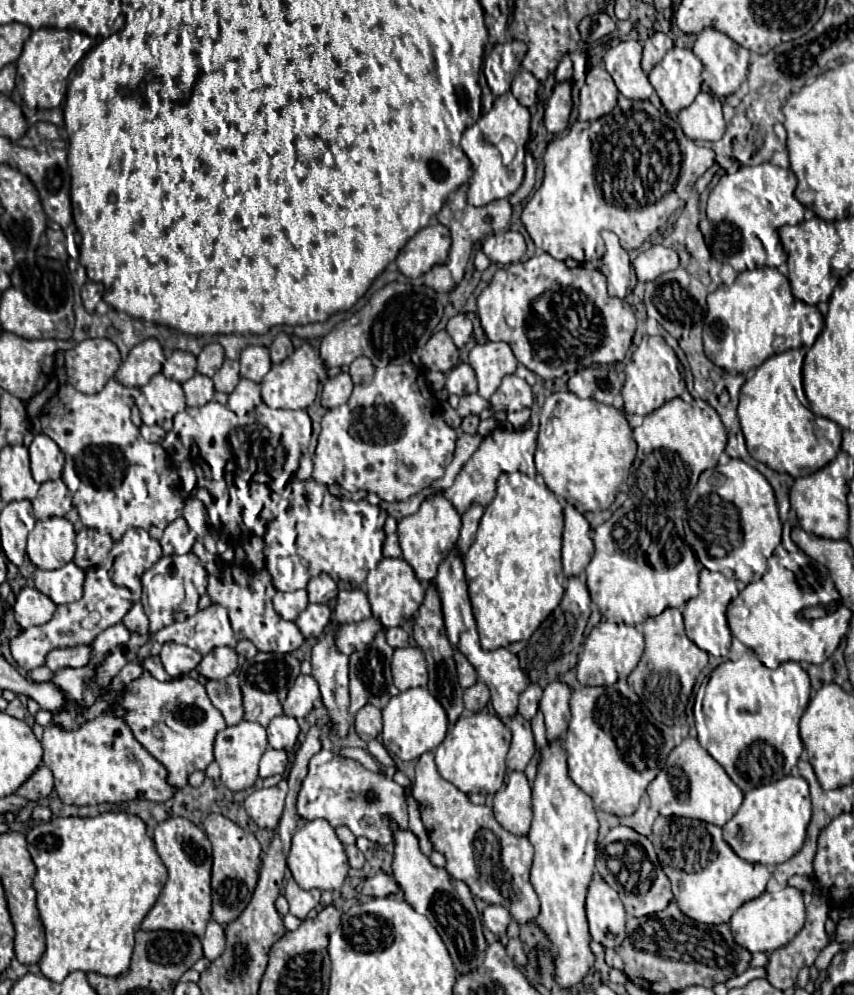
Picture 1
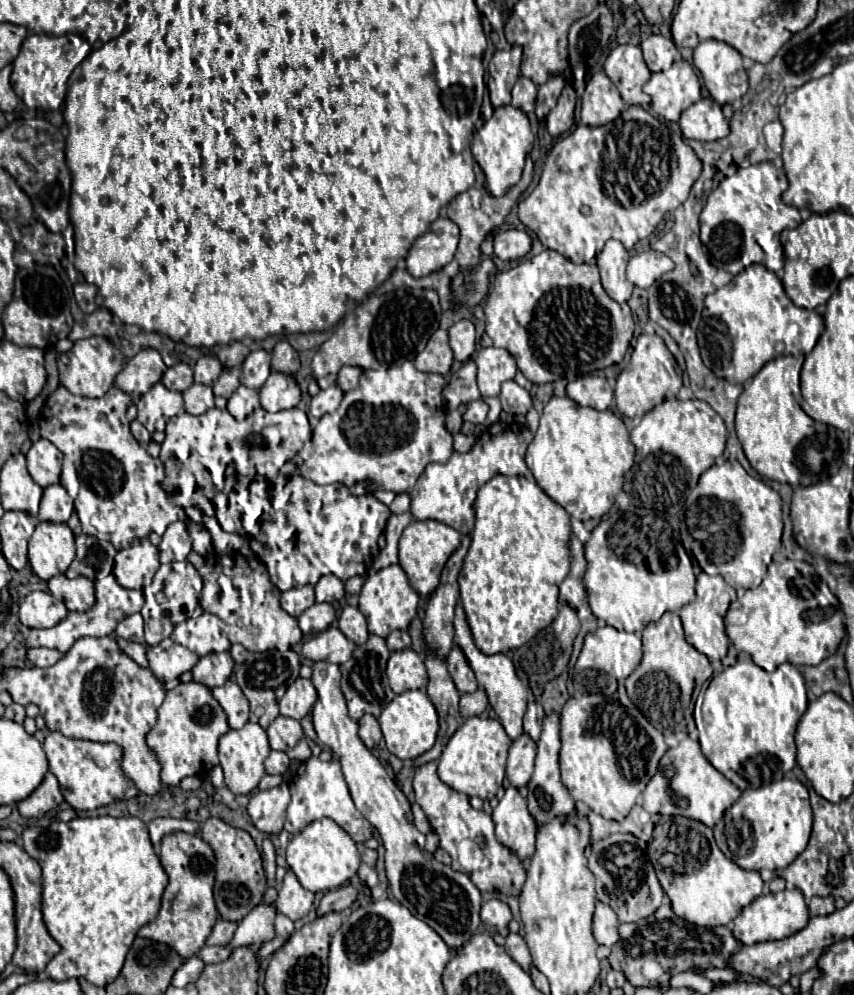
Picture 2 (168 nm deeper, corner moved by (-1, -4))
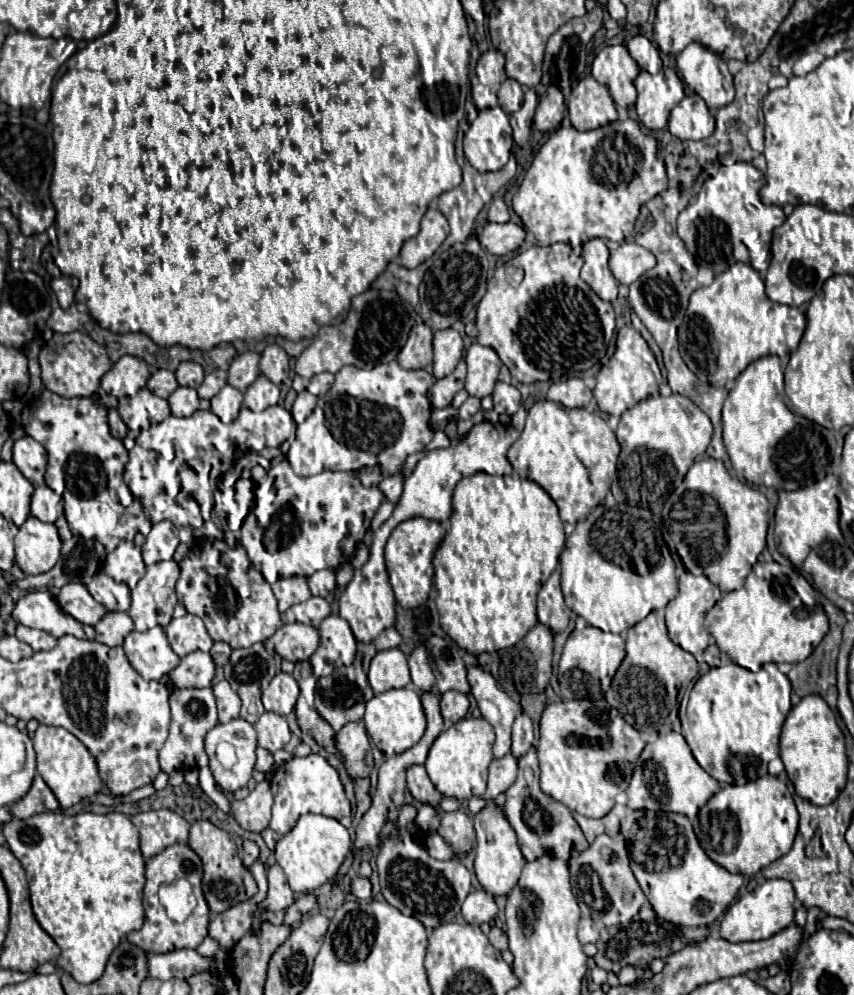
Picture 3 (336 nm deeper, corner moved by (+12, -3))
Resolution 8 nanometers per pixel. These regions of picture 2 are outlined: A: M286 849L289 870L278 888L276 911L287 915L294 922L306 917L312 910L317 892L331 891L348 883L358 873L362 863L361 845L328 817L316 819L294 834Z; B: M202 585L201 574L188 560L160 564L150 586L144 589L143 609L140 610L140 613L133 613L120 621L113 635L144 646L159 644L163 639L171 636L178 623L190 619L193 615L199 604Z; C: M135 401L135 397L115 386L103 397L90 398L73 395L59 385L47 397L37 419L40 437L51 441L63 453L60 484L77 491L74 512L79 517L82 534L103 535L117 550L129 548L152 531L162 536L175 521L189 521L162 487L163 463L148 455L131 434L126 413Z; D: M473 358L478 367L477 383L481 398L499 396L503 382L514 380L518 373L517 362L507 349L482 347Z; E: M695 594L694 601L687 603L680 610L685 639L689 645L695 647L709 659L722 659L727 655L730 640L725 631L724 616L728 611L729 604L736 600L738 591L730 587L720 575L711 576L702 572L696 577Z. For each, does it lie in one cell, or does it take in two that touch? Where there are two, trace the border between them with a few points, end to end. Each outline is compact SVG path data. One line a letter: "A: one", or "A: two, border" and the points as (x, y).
A: two, border (289, 870), (303, 887), (314, 894)
B: two, border (140, 612), (143, 619), (143, 637), (146, 643)
C: one
D: one
E: one

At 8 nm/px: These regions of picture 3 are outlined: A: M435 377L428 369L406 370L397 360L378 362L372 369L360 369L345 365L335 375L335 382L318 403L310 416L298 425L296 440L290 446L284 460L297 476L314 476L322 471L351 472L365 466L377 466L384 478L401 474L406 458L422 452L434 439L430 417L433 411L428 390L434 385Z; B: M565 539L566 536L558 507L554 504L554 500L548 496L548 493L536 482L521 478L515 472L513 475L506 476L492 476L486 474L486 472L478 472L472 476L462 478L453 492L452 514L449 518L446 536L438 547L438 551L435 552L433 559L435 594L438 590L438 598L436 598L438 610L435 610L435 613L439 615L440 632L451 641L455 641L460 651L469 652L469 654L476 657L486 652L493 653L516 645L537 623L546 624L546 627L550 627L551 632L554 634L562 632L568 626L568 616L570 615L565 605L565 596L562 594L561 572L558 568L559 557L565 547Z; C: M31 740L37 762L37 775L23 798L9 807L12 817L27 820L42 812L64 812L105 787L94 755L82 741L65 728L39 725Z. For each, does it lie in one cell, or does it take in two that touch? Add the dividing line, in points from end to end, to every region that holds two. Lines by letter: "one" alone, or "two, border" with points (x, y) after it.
A: one
B: two, border (557, 568), (547, 577), (537, 592), (536, 614), (539, 622)
C: two, border (37, 775), (41, 777), (53, 793), (60, 809)

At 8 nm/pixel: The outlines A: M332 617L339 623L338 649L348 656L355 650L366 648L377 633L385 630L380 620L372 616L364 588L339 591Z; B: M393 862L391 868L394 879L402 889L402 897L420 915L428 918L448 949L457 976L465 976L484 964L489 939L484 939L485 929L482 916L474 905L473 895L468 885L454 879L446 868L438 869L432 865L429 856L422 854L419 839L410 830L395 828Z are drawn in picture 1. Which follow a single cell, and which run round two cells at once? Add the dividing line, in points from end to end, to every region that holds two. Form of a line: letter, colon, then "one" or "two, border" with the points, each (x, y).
A: two, border (372, 616), (359, 621), (339, 624)
B: one

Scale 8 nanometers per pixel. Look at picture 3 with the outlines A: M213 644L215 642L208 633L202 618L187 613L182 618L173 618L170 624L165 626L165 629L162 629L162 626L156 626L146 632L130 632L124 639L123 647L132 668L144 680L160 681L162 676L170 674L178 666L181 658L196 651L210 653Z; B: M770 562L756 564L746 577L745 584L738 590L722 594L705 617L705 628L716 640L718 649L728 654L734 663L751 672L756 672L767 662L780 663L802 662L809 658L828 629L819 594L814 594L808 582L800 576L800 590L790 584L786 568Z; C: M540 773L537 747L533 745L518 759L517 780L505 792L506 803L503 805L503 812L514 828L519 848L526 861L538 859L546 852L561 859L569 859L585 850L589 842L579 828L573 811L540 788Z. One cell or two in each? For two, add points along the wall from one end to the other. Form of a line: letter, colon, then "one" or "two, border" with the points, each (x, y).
A: two, border (165, 629), (164, 632), (169, 646), (180, 659)
B: one
C: one

